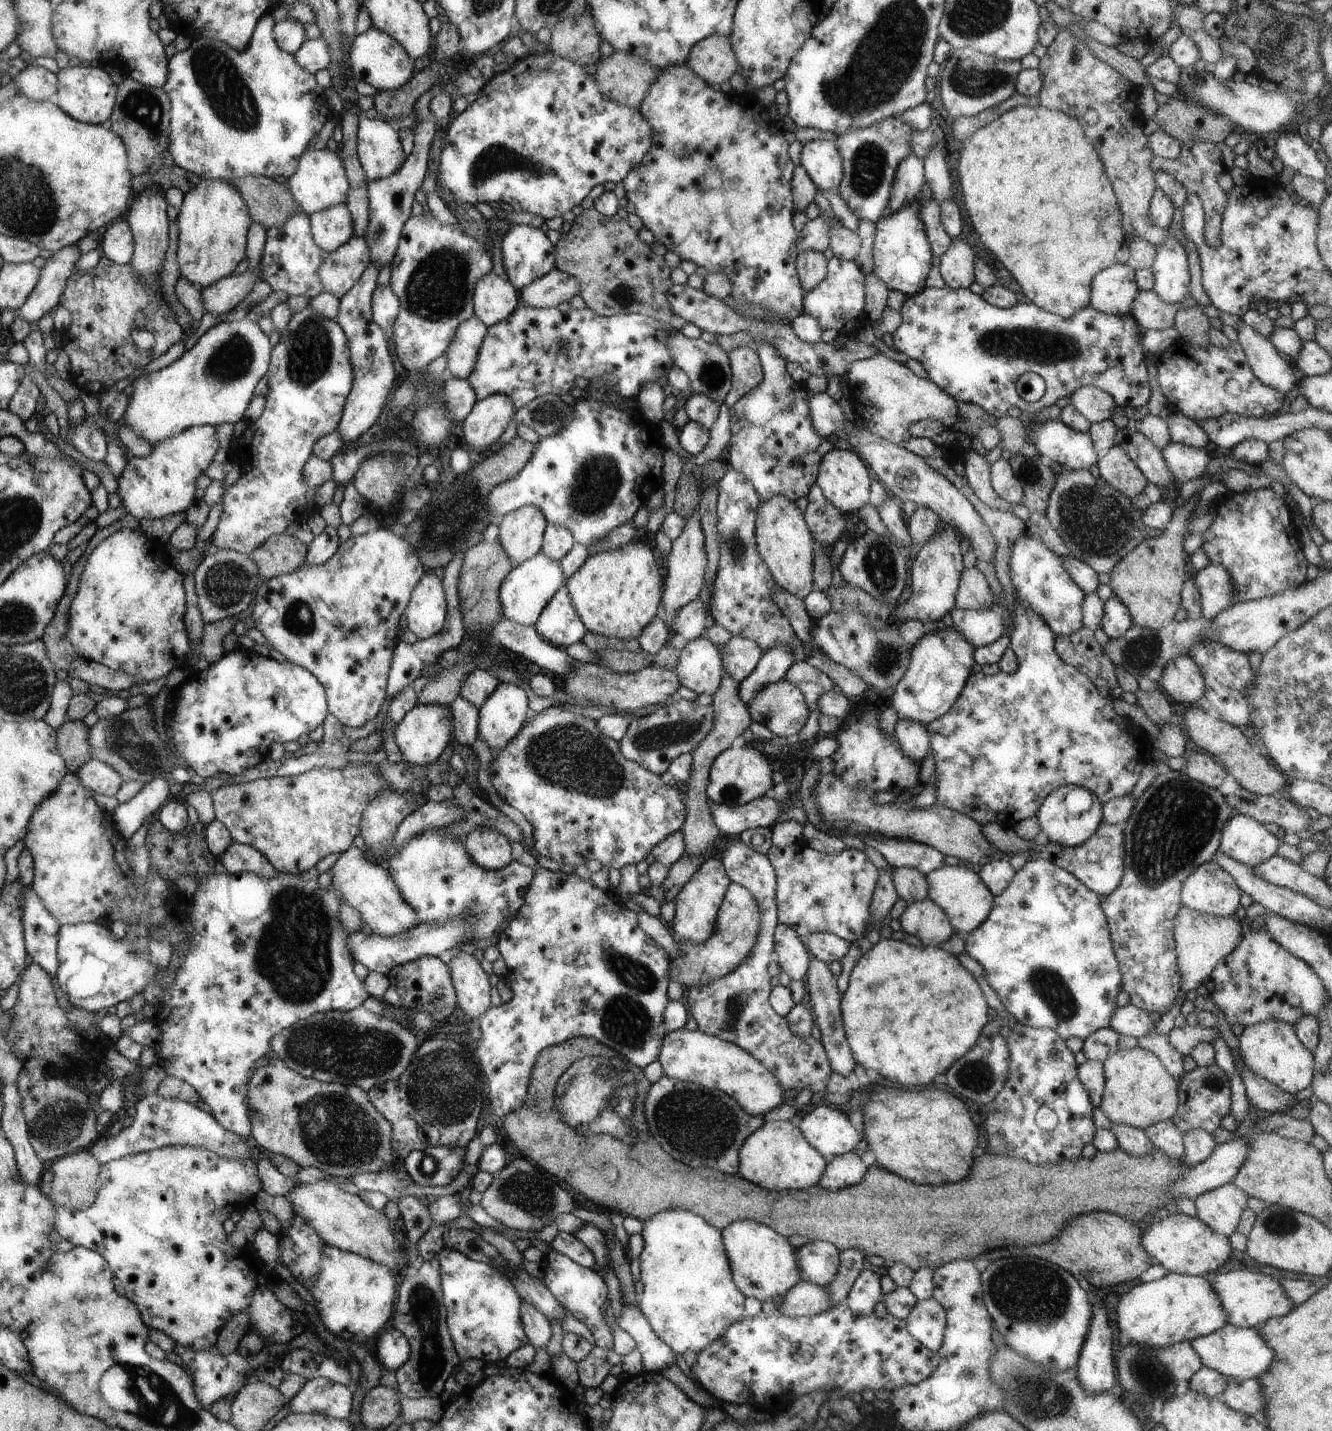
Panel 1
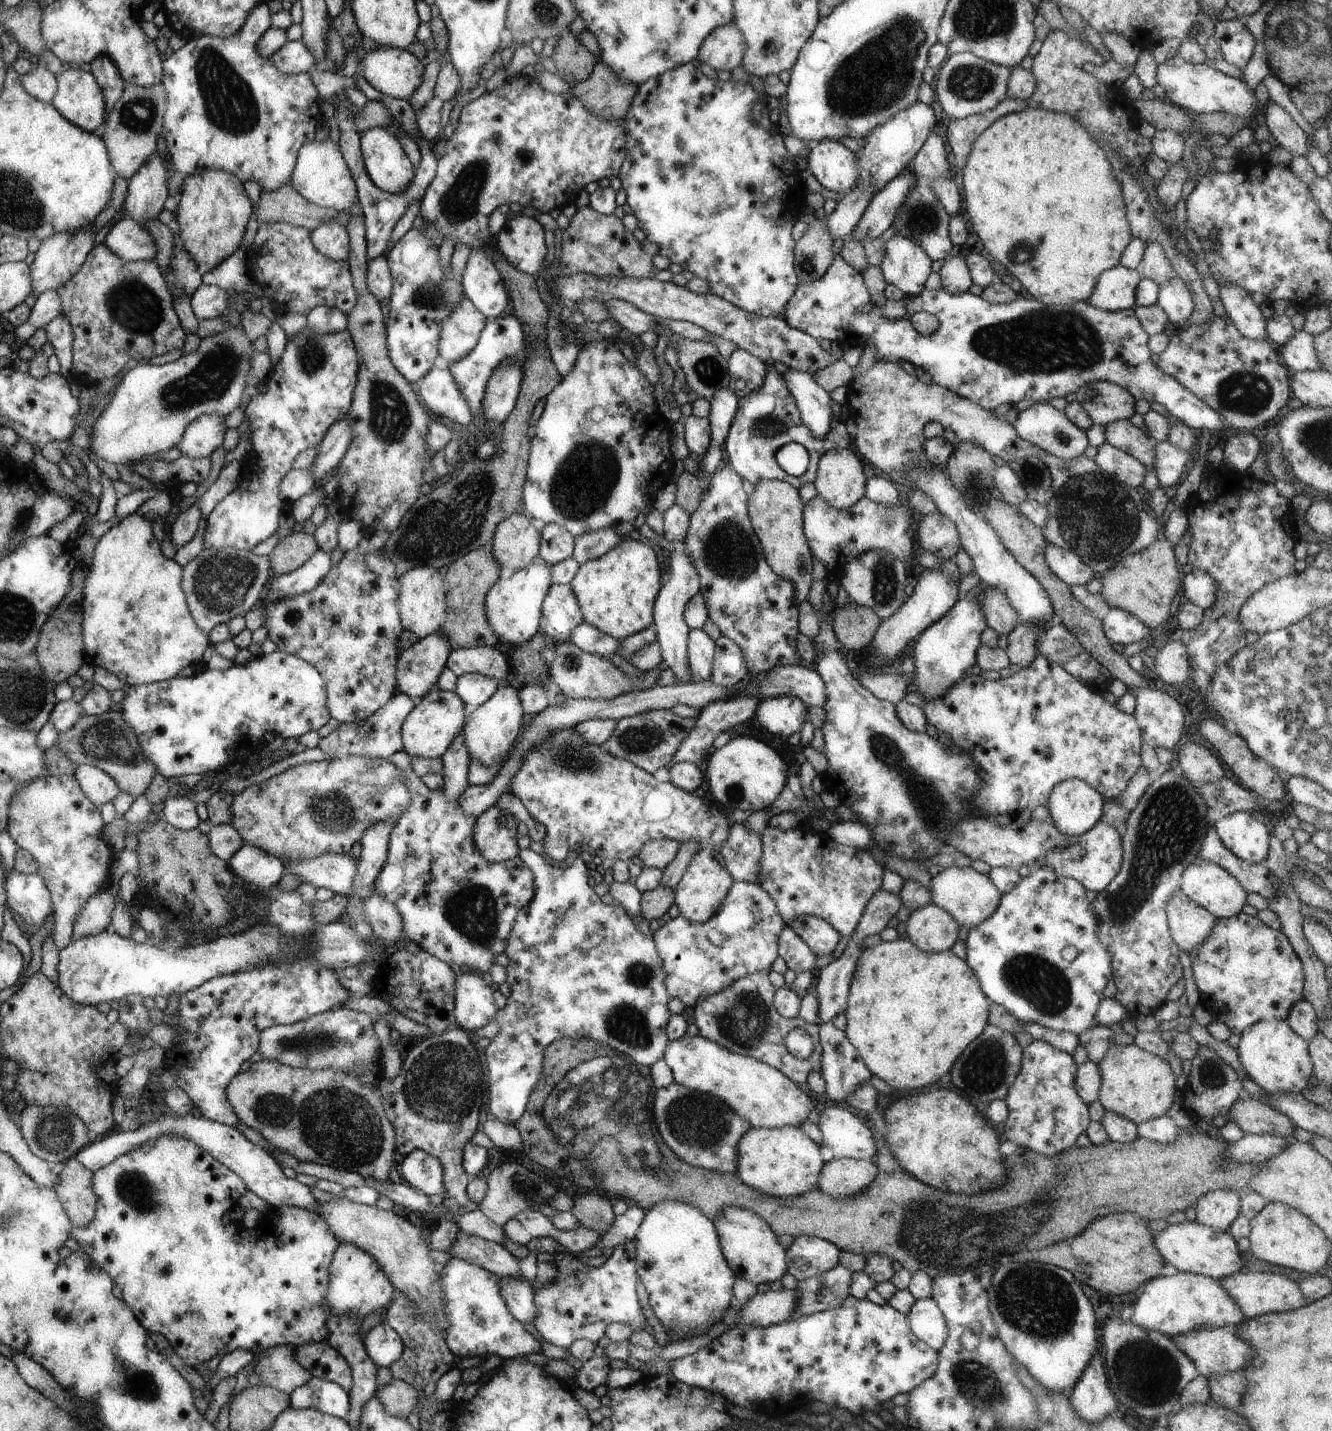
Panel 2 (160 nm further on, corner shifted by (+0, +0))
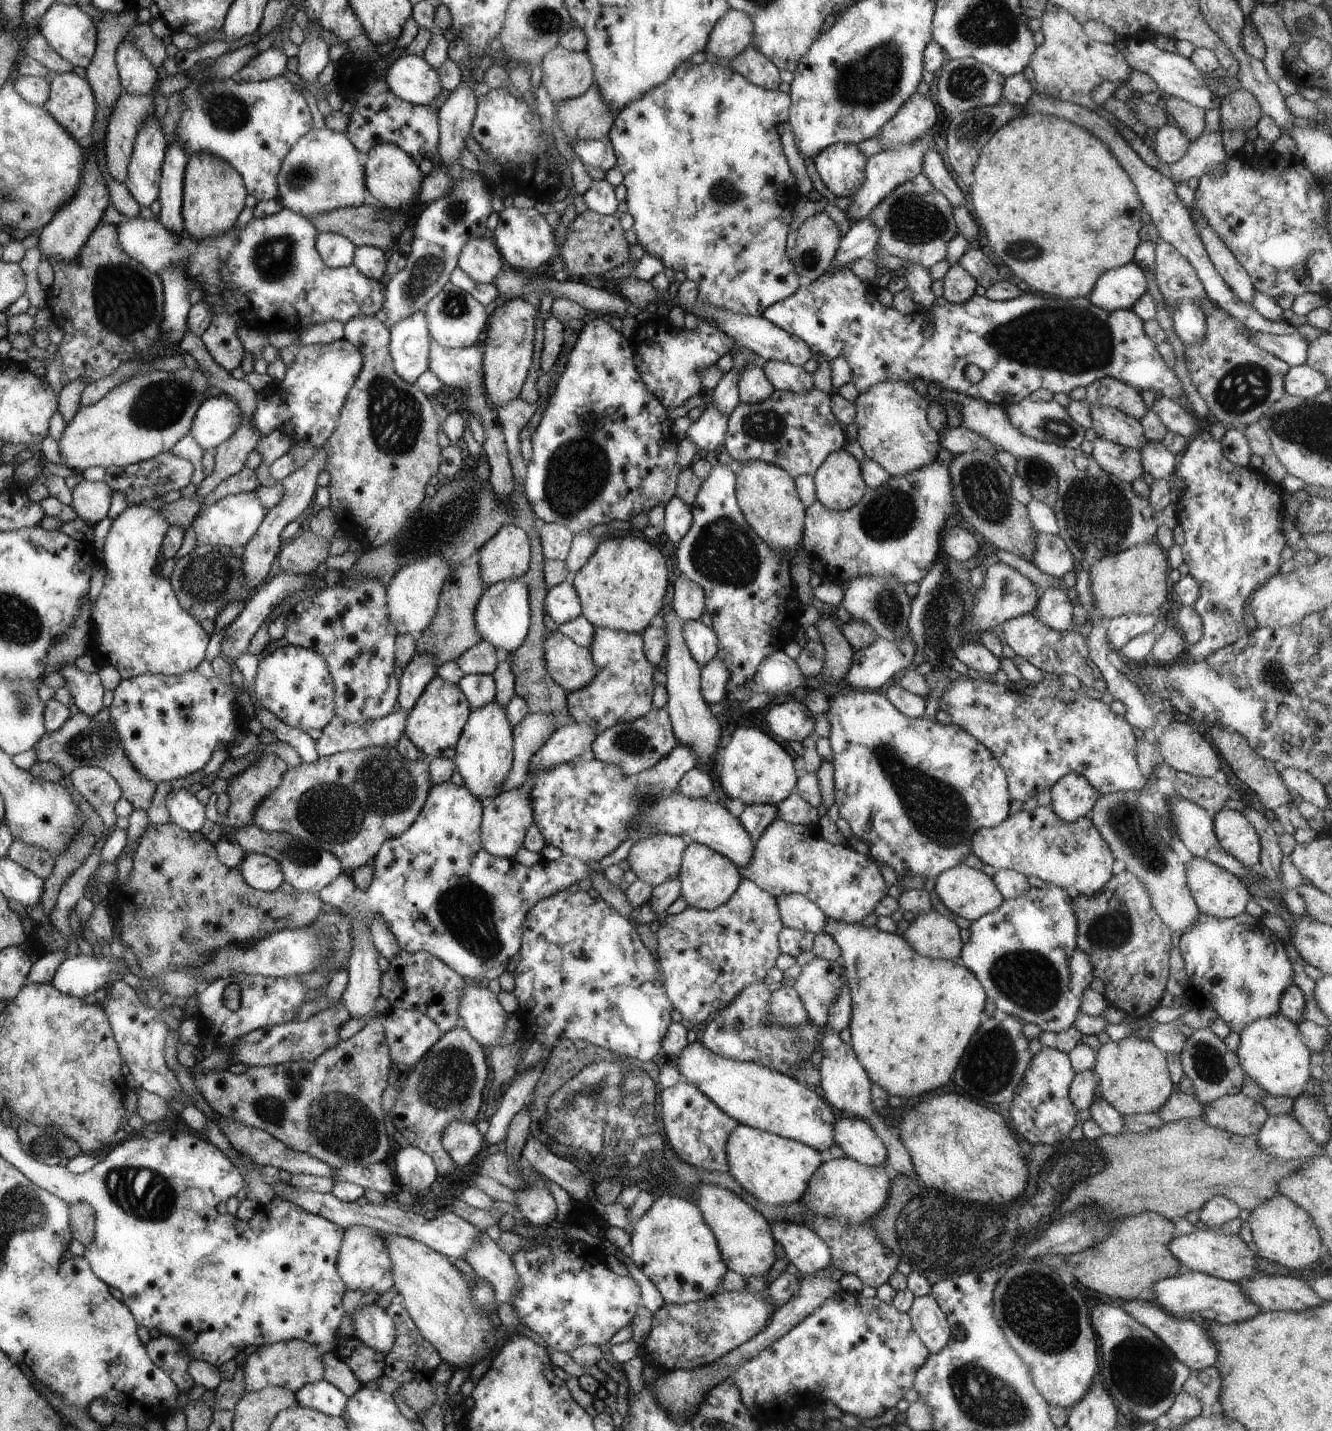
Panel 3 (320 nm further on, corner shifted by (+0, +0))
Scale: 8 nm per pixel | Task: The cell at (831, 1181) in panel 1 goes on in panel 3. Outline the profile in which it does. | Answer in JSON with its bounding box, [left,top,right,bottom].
[799,1157,901,1289]

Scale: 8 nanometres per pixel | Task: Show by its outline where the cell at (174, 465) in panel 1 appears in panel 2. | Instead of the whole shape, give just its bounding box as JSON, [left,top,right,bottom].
[176,414,226,458]

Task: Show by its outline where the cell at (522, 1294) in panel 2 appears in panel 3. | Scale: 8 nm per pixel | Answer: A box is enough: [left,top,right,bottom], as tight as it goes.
[463,1231,520,1304]

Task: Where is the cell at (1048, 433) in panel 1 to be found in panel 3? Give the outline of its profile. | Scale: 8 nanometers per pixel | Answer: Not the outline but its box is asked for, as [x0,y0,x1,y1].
[1006,397,1085,449]

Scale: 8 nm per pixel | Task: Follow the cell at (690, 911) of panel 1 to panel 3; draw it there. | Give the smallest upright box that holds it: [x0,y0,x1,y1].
[679,842,742,910]

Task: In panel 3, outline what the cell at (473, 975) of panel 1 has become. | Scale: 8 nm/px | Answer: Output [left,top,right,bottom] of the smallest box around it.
[459,985,506,1047]

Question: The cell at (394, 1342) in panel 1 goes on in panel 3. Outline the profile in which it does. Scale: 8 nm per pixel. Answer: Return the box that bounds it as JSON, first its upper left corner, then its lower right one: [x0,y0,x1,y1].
[353,1302,396,1355]

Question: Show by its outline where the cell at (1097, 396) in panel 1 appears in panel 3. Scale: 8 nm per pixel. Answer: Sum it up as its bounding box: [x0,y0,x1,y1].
[1085,377,1149,420]

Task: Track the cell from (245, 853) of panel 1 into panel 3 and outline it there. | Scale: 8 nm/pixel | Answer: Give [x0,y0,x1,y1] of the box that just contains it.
[237,854,286,893]

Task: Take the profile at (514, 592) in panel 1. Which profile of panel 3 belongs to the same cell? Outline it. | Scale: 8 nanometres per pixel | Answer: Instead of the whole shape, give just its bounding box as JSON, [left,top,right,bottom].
[475,579,531,654]

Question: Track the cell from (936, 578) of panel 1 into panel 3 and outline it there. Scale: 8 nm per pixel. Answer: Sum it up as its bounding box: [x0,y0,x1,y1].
[843,634,914,691]

